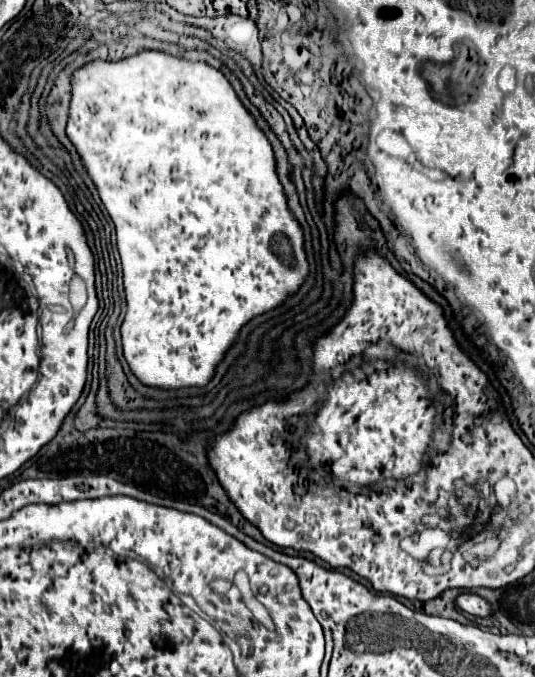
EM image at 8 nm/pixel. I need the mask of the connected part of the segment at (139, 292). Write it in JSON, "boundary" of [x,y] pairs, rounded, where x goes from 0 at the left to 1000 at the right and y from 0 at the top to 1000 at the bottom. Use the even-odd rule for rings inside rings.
{"boundary":[[[267,74],[245,86],[219,89],[219,92],[178,89],[148,100],[144,106],[136,106],[133,139],[136,145],[129,157],[125,201],[140,213],[148,230],[155,233],[155,242],[166,260],[174,263],[185,281],[185,290],[219,337],[219,366],[226,375],[234,431],[237,431],[237,464],[226,482],[234,532],[252,549],[252,555],[275,570],[297,570],[297,573],[383,570],[394,561],[402,541],[413,535],[424,514],[439,505],[450,482],[473,467],[521,452],[544,431],[559,425],[559,419],[566,417],[574,405],[574,384],[566,372],[566,343],[536,307],[529,275],[514,254],[510,219],[503,207],[495,204],[495,198],[477,186],[473,171],[465,171],[465,165],[454,160],[454,154],[439,142],[421,112],[409,103],[391,100],[383,92],[350,92],[342,86],[316,83],[293,74]],[[521,346],[540,355],[540,363],[548,372],[544,390],[525,387],[521,378],[507,369],[507,355]]]}

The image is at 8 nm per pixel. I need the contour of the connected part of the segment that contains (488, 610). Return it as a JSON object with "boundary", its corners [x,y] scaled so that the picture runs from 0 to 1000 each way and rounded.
{"boundary":[[[884,874],[862,877],[862,880],[854,883],[854,895],[858,895],[865,904],[884,907],[884,910],[899,910],[899,913],[910,913],[910,910],[921,907],[918,892],[914,892],[907,883],[899,883],[899,880],[884,877]]]}

